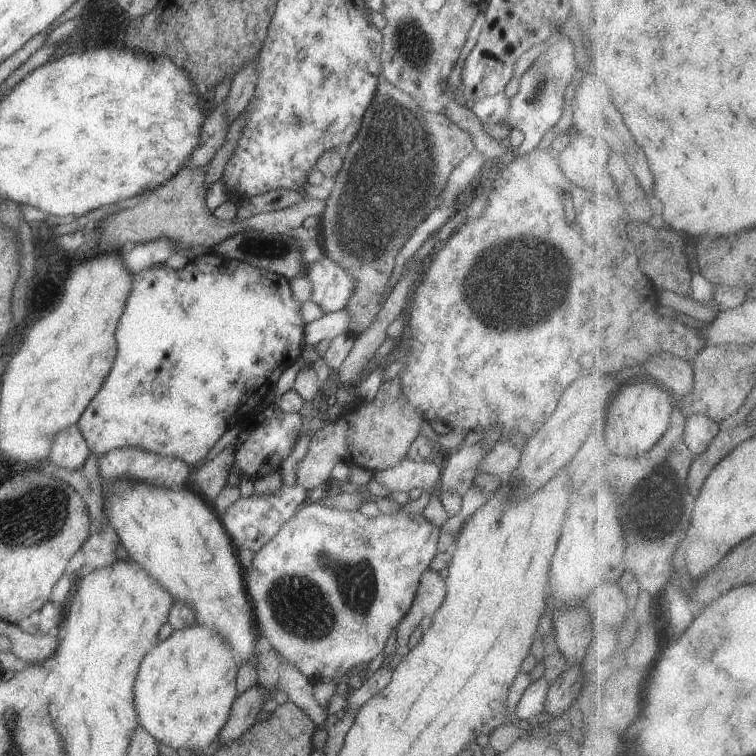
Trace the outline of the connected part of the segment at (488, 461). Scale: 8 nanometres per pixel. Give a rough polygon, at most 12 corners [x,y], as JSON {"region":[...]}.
{"region":[[500,439],[478,472],[506,482],[520,462],[512,439]]}

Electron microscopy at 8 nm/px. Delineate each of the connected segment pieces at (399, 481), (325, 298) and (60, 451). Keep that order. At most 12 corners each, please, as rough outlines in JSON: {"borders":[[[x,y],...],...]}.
{"borders":[[[406,459],[366,474],[388,492],[432,492],[441,482],[433,462]],[[325,256],[306,265],[310,302],[325,314],[340,312],[356,278]],[[78,424],[56,434],[48,461],[68,470],[90,455]]]}

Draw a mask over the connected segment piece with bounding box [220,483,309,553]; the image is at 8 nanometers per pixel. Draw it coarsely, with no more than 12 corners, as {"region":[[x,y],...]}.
{"region":[[302,485],[240,496],[220,518],[257,553],[308,501]]}

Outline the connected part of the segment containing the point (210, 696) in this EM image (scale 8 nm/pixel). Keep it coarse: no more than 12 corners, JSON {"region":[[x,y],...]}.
{"region":[[195,622],[140,663],[134,704],[167,754],[216,740],[239,664]]}

